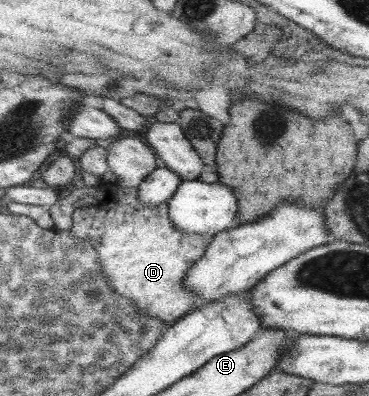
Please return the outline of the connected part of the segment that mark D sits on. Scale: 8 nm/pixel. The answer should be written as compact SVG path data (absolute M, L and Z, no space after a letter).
M100 183L96 188L97 190L95 190L93 194L85 195L73 203L72 225L69 232L71 232L71 235L93 246L97 254L97 262L99 262L99 266L101 266L101 274L105 277L105 282L113 288L113 292L125 298L129 298L129 300L133 300L133 306L137 308L137 312L140 311L141 314L145 314L151 318L157 318L161 320L161 322L165 322L165 326L167 327L175 320L178 320L182 315L186 315L196 306L197 296L195 296L191 290L185 290L185 286L183 286L183 282L181 281L183 281L183 277L185 277L185 271L187 271L197 259L202 257L203 251L205 251L205 247L207 247L207 242L203 237L199 236L199 234L187 234L181 232L181 230L177 230L177 228L173 228L173 224L171 224L171 220L169 220L169 216L167 216L167 202L163 202L157 206L145 206L145 204L141 204L141 202L137 200L137 188L119 188L116 183Z

